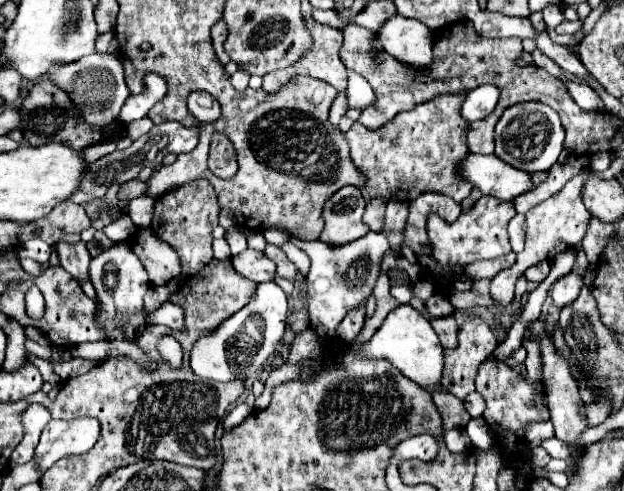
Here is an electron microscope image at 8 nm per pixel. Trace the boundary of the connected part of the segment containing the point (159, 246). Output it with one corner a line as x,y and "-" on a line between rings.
138,232
136,238
132,250
144,264
152,284
168,284
180,276
180,258
170,244
160,240
154,232

